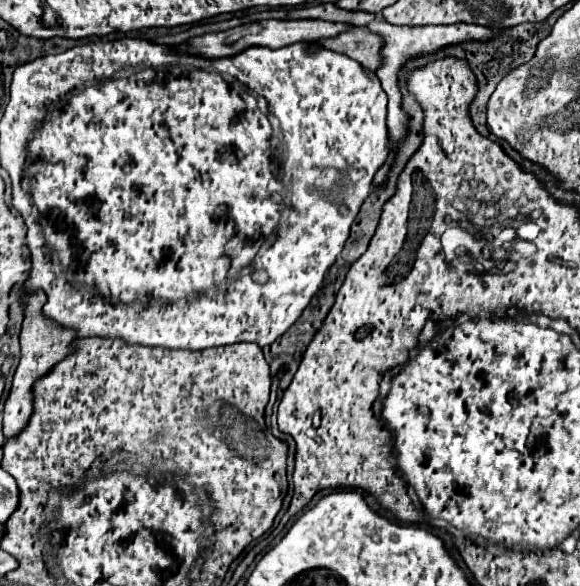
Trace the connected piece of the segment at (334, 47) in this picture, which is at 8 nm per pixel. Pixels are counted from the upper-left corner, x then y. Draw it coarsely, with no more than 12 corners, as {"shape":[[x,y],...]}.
{"shape":[[367,27],[333,39],[321,39],[331,51],[341,51],[375,71],[381,39]]}

